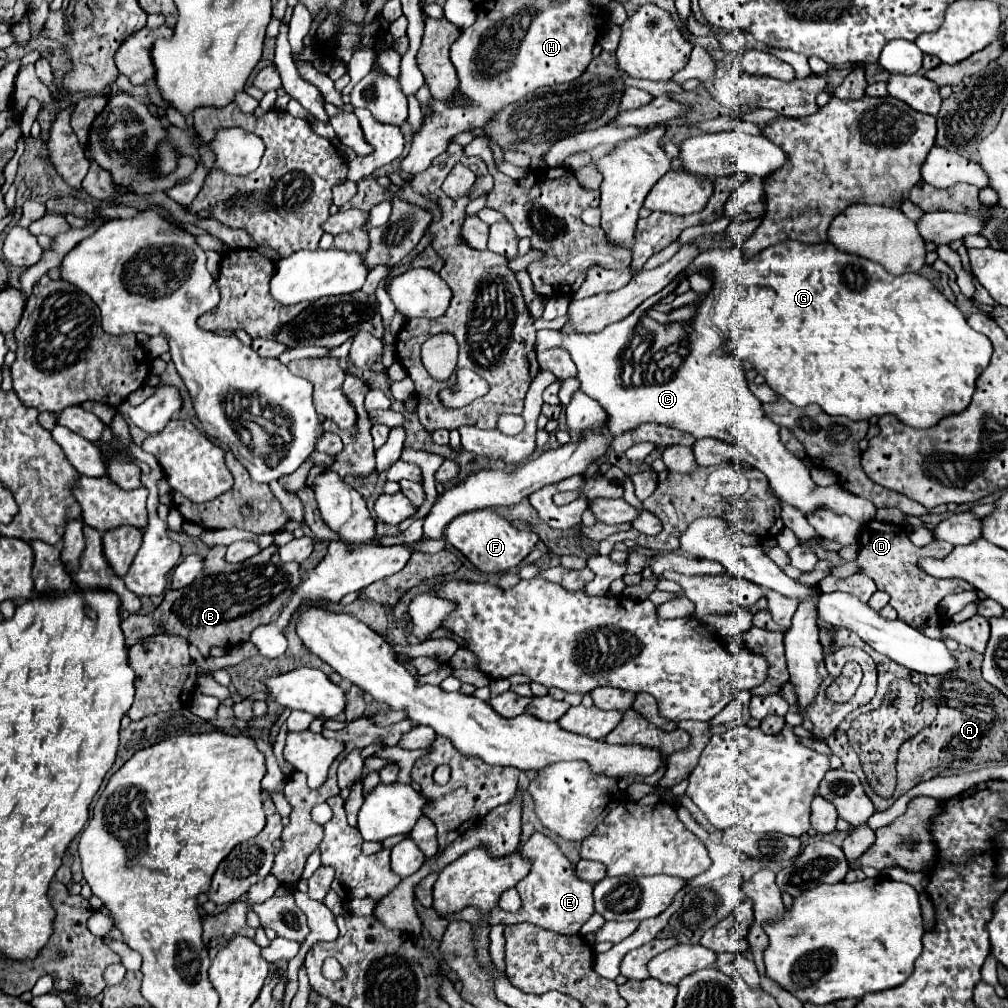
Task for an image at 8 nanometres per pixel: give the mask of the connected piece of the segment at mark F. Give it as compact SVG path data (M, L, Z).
M482 509L456 517L446 529L446 541L454 545L480 571L502 573L518 567L528 557L528 553L538 543L538 535L534 531L516 529L508 519L500 517L492 509Z

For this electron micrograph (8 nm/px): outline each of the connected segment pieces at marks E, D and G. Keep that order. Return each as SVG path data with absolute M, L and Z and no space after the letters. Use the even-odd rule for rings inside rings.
M534 833L524 845L522 855L532 861L532 871L526 875L516 887L522 897L522 909L518 913L509 913L500 907L495 907L489 914L488 925L514 925L514 923L534 923L542 929L560 933L560 935L578 935L580 927L592 917L594 913L594 897L592 897L592 885L578 879L574 866L566 859L566 855L558 849L558 845L542 835Z
M872 519L870 523L864 523L864 527L860 531L858 563L862 567L862 573L872 577L876 587L890 595L890 605L898 611L898 619L906 621L908 625L926 633L932 639L942 639L946 643L948 651L956 651L958 647L956 647L954 639L946 639L942 635L944 623L942 623L938 605L948 593L970 591L974 587L970 587L970 583L966 583L962 579L936 579L932 575L926 575L920 569L918 561L922 557L946 557L952 549L954 549L954 545L950 545L946 541L938 541L938 539L926 547L916 547L908 539L908 533L904 527L894 525L894 523L882 523L876 519Z
M782 241L782 243L778 243L778 245L772 245L772 247L768 247L768 249L764 249L764 251L760 251L758 255L754 255L748 263L739 263L739 257L736 257L739 253L736 251L736 248L725 248L732 249L732 257L730 257L730 263L726 265L726 277L724 277L724 287L722 287L722 295L718 297L718 299L710 299L712 303L714 303L714 311L716 311L716 315L718 315L718 319L722 319L724 323L726 323L726 341L728 349L730 349L730 354L738 355L742 361L750 361L752 365L754 365L754 369L760 373L760 375L764 375L766 377L766 383L778 393L778 395L782 395L784 399L788 399L790 403L794 403L796 407L806 407L806 405L810 405L810 403L814 403L814 405L818 405L824 413L828 413L828 415L834 415L834 417L838 417L838 415L842 415L842 417L848 417L848 419L852 419L852 421L862 421L862 419L870 419L870 417L882 417L882 415L894 415L894 417L898 417L898 421L902 421L902 423L906 423L906 425L910 425L910 427L914 427L914 429L930 429L930 427L934 427L934 425L938 425L938 421L942 421L944 417L948 417L948 415L956 415L956 413L962 413L968 405L970 405L970 401L972 401L972 393L974 393L974 383L976 383L976 379L978 379L978 375L988 367L988 363L990 363L990 357L992 357L992 343L988 341L988 337L984 337L984 335L980 335L978 331L974 331L974 329L970 329L968 327L968 321L966 321L966 317L962 315L962 311L954 305L954 303L950 303L926 277L922 277L922 275L918 275L918 273L904 273L904 275L890 275L888 271L884 271L884 267L882 265L878 265L878 263L874 263L874 261L870 261L870 259L864 259L864 257L858 257L858 255L850 255L850 253L842 253L842 251L838 251L832 243L828 243L828 241L824 241L824 243L816 243L816 245L804 245L804 243L800 243L800 241ZM729 276L734 277L734 283L730 283L730 285L725 285L725 279Z

